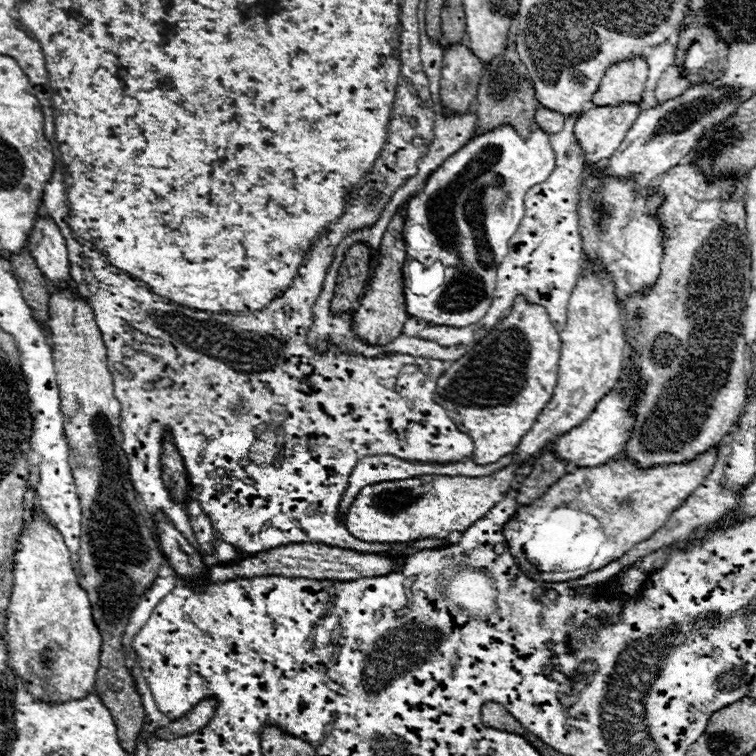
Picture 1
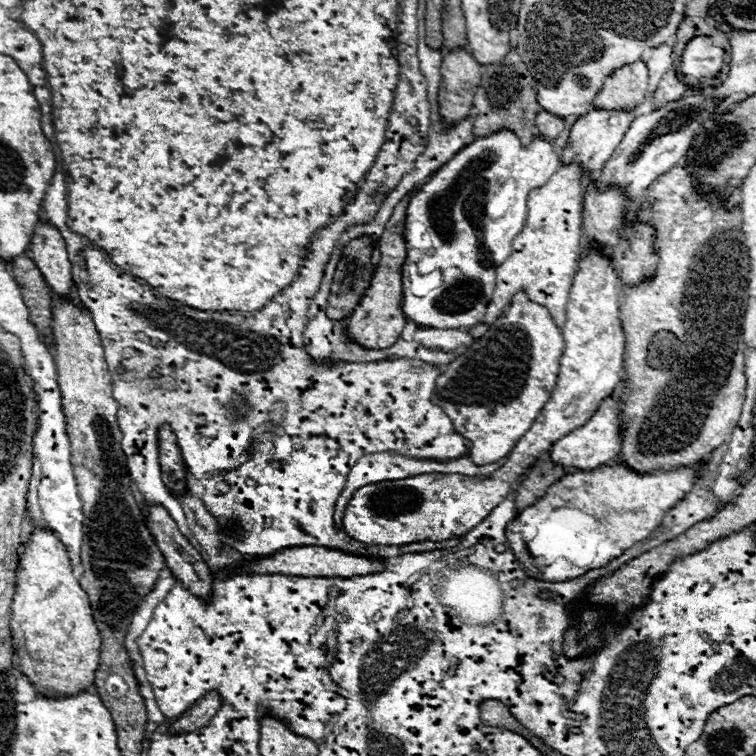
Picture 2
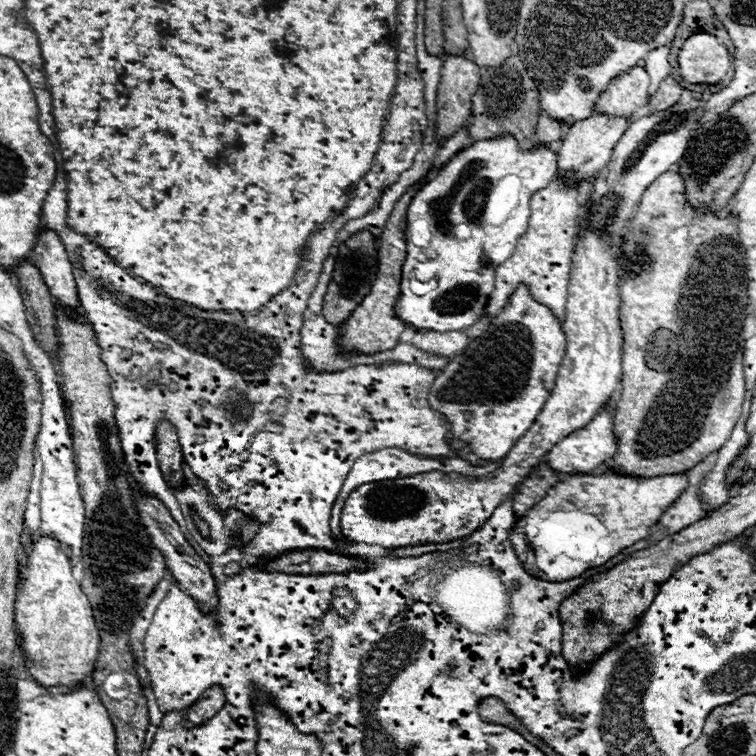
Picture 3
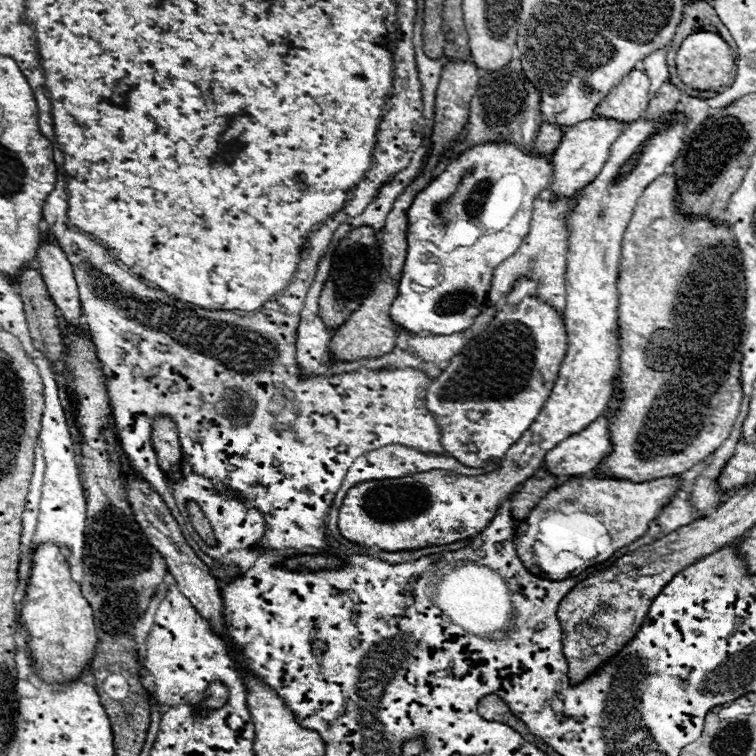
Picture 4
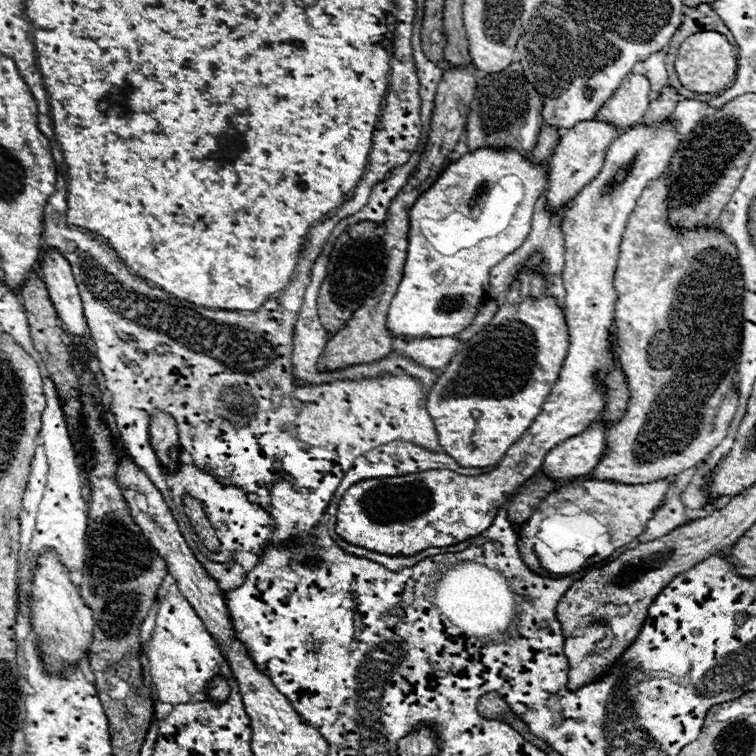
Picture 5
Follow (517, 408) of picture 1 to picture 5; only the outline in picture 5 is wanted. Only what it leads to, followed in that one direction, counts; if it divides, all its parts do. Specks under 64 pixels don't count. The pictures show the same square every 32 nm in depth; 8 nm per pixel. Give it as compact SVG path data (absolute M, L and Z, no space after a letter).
M534 252L528 258L526 270L522 270L510 284L510 290L492 322L462 346L462 350L450 360L444 374L440 376L440 380L436 380L428 394L428 412L434 418L434 426L438 428L438 442L442 450L456 460L458 466L496 466L506 454L506 450L536 420L546 398L552 392L552 386L558 380L562 362L570 346L568 326L558 300L554 296L544 294L546 278L542 274L536 274L540 262L540 252Z

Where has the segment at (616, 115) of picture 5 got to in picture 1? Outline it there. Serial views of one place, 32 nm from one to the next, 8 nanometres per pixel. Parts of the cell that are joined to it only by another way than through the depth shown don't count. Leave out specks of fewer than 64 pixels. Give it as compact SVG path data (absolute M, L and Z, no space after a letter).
M636 58L634 62L622 62L612 66L594 94L592 102L596 106L622 106L628 102L642 102L644 86L648 80L648 64L644 58Z

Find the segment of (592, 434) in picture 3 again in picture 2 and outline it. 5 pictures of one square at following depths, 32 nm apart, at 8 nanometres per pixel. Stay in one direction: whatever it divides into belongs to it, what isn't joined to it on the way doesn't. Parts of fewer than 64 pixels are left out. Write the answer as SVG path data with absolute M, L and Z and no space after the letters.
M606 398L606 402L602 402L602 406L598 408L598 412L594 414L594 418L590 418L590 422L586 422L586 426L572 430L572 434L568 434L566 438L560 438L552 450L550 450L550 458L560 464L564 470L576 468L576 470L594 470L598 466L604 466L606 462L614 460L616 454L620 452L620 444L622 444L622 436L618 430L618 402L614 398Z

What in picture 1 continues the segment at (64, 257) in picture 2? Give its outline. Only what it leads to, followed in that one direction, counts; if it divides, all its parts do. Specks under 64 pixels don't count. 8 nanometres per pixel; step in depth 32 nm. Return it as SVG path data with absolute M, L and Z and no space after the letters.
M38 216L34 230L30 234L28 250L38 262L42 274L58 288L66 290L70 284L70 262L66 252L66 242L58 226L48 216Z

